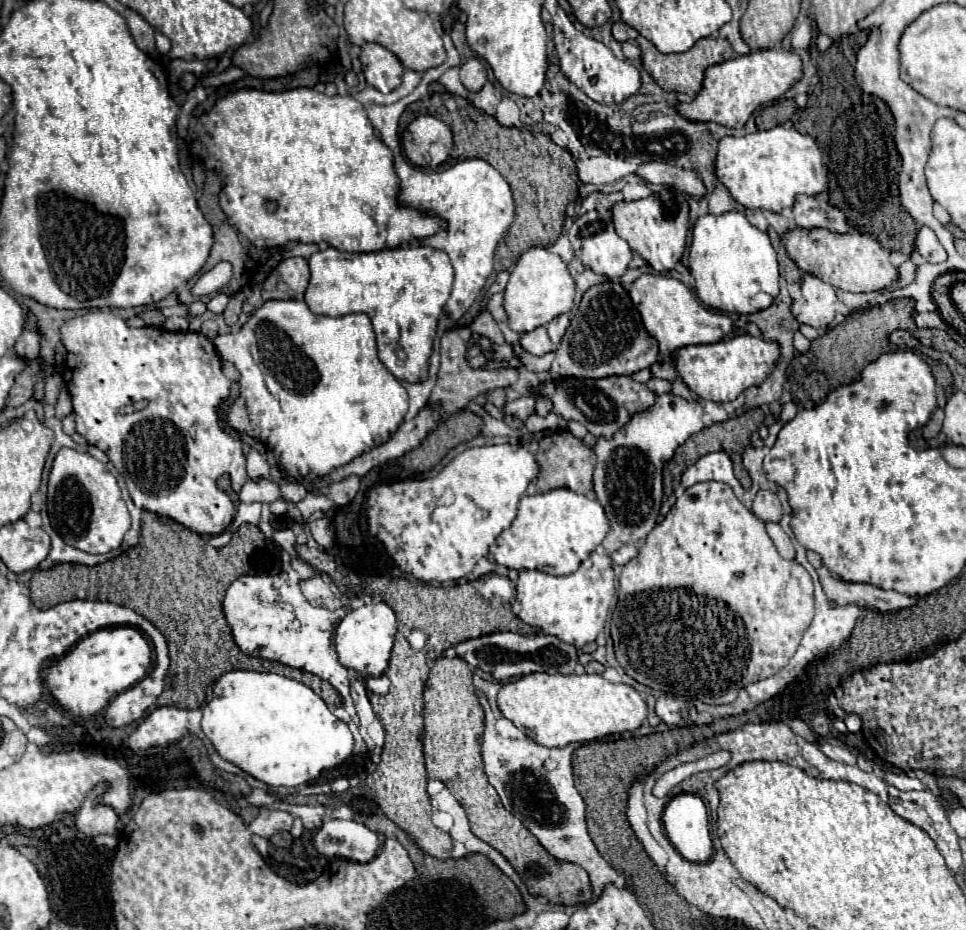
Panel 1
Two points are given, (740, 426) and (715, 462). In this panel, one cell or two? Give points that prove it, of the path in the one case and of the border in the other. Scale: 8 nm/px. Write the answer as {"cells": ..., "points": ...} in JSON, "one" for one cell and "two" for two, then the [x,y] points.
{"cells":"two","points":[[688,465],[697,462],[707,453],[720,450],[726,451],[731,458],[734,474],[736,474],[739,483],[745,489],[751,488]]}

